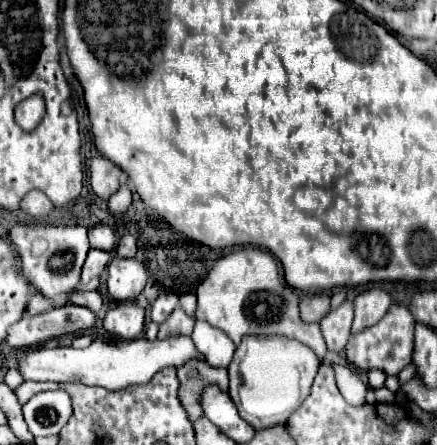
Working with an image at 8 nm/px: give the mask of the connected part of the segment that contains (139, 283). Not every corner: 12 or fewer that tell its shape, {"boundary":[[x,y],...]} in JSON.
{"boundary":[[112,258],[108,292],[136,298],[148,274],[136,258]]}

